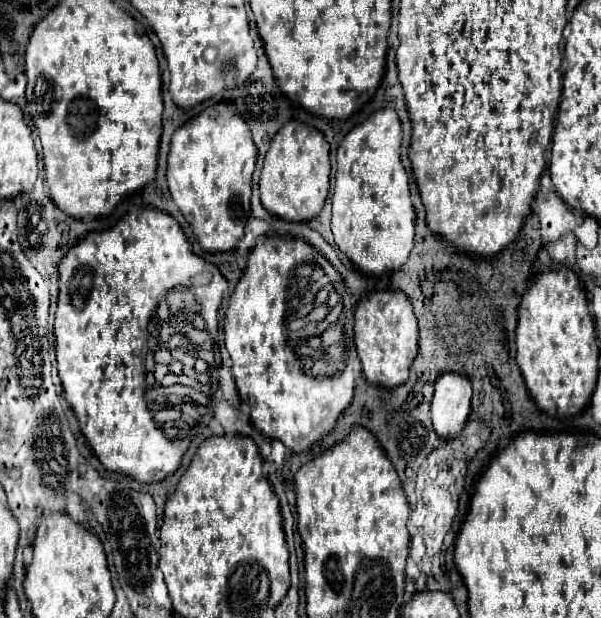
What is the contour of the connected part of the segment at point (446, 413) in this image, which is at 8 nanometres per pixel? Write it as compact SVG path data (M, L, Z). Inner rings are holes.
M442 373L436 381L432 399L432 423L442 439L454 439L462 433L470 417L472 383L462 373Z

